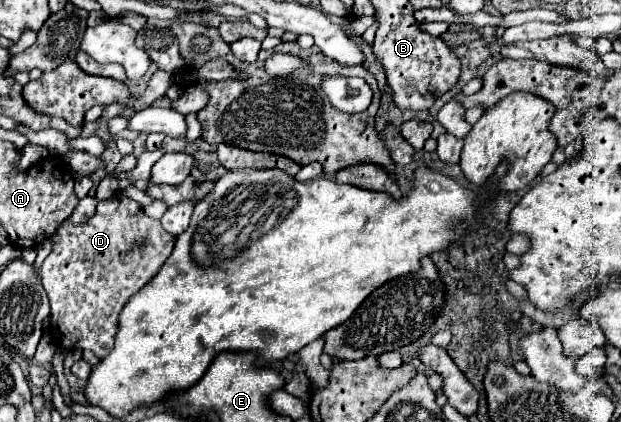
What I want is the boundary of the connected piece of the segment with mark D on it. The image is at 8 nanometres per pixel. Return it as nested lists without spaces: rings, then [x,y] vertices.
[[[116,193],[110,199],[98,201],[94,217],[86,219],[82,225],[64,221],[52,239],[52,253],[44,259],[40,267],[42,285],[48,293],[52,307],[52,335],[60,349],[72,351],[92,351],[98,359],[104,359],[110,349],[114,349],[114,337],[118,331],[118,317],[126,307],[128,299],[140,291],[164,265],[174,249],[174,237],[166,233],[158,219],[144,215],[142,207],[130,199],[126,193]]]

